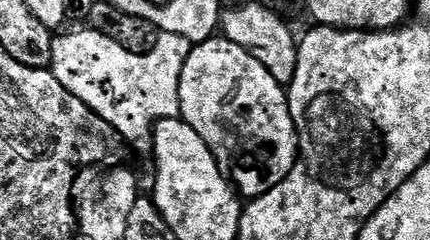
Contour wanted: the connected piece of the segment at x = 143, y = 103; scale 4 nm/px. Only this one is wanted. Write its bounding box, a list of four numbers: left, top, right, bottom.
[51,27,193,157]

